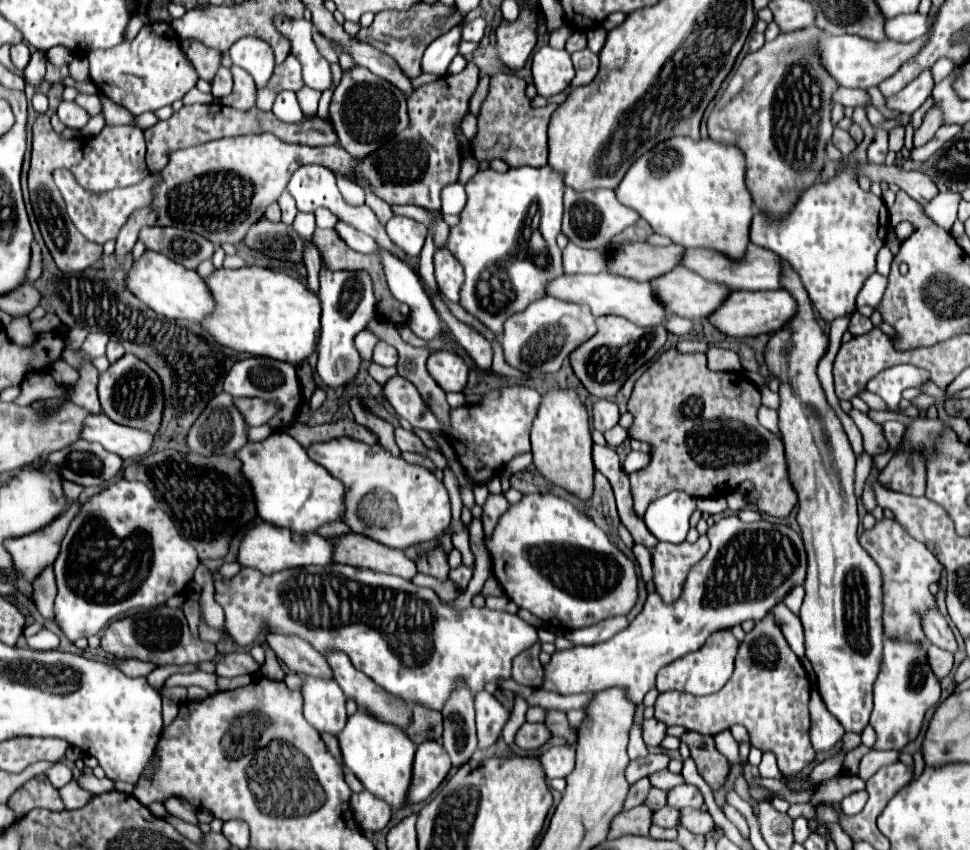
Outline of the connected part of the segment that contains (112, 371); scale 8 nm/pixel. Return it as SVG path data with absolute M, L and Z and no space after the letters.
M125 354L117 362L113 362L107 372L101 372L97 392L103 414L107 414L113 422L139 428L151 434L159 430L161 410L163 410L163 392L161 392L159 376L137 356Z

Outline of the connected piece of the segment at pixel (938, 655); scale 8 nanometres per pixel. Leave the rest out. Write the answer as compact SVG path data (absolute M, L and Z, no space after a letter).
M929 646L929 664L931 664L937 678L945 678L953 666L953 654L943 648Z

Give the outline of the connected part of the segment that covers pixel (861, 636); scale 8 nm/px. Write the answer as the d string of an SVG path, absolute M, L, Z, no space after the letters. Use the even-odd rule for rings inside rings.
M791 266L785 268L781 282L783 282L783 288L795 296L799 304L799 312L789 324L785 324L779 332L771 336L765 350L765 362L769 370L781 380L779 430L783 434L789 478L799 496L797 522L801 526L801 536L805 540L807 558L809 558L807 580L803 584L805 600L799 612L801 624L805 628L805 648L807 648L805 654L811 660L813 670L817 674L817 690L827 710L841 722L845 732L859 732L861 728L869 724L869 716L873 710L871 688L879 674L879 662L881 662L881 650L883 650L881 570L875 564L875 560L861 548L857 540L859 516L857 516L857 498L855 498L855 486L853 486L855 484L855 452L851 450L849 438L837 414L827 404L823 388L815 374L817 362L823 358L827 350L827 336L817 326L815 316L809 306L809 296Z

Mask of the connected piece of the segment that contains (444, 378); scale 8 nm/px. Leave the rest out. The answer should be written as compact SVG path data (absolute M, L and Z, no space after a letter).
M433 352L427 360L427 370L445 392L463 392L467 386L469 366L455 352Z

